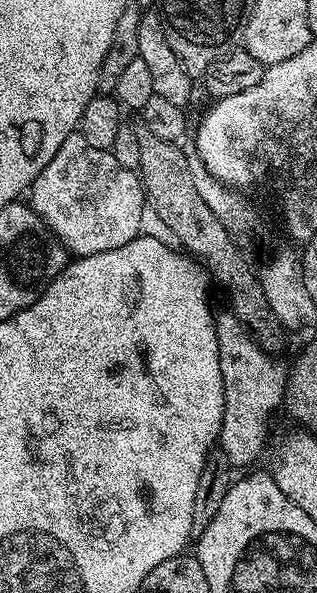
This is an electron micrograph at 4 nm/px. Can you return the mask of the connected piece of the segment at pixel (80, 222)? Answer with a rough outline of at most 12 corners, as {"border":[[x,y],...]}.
{"border":[[80,133],[29,206],[72,256],[140,235],[143,180]]}

